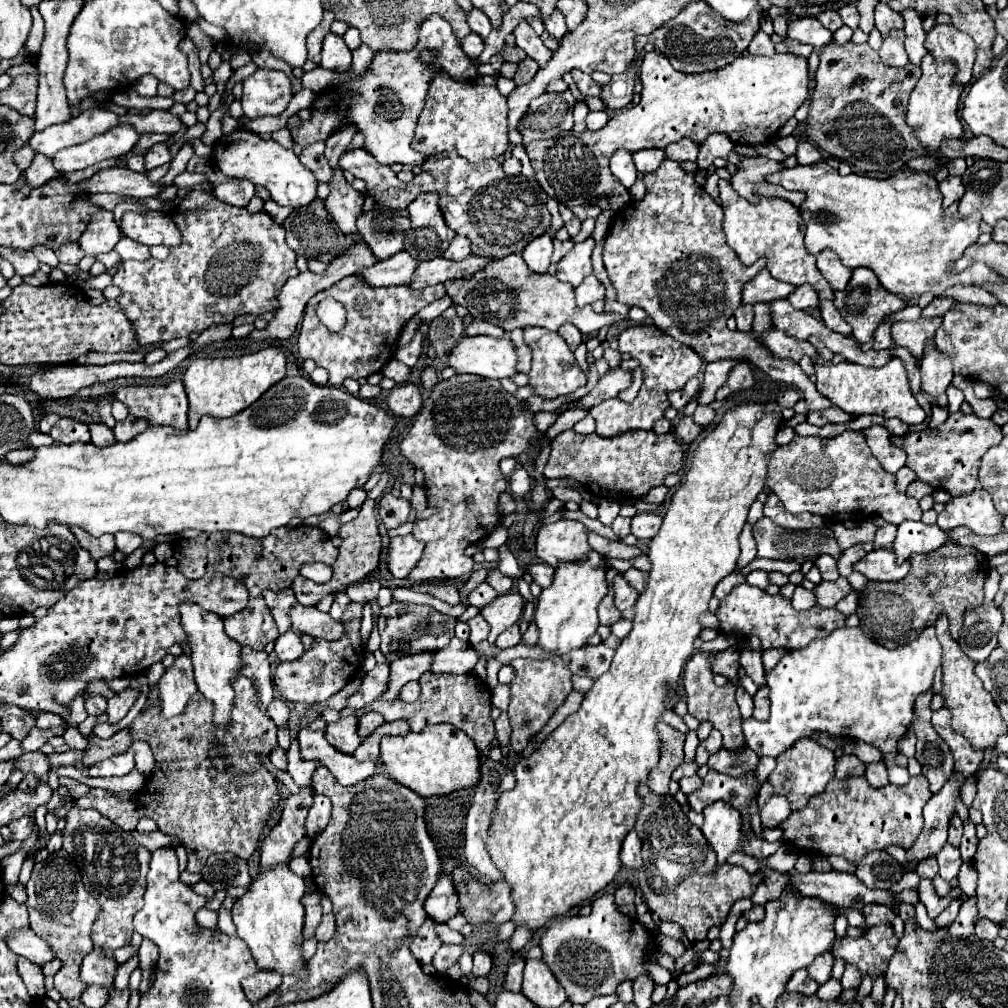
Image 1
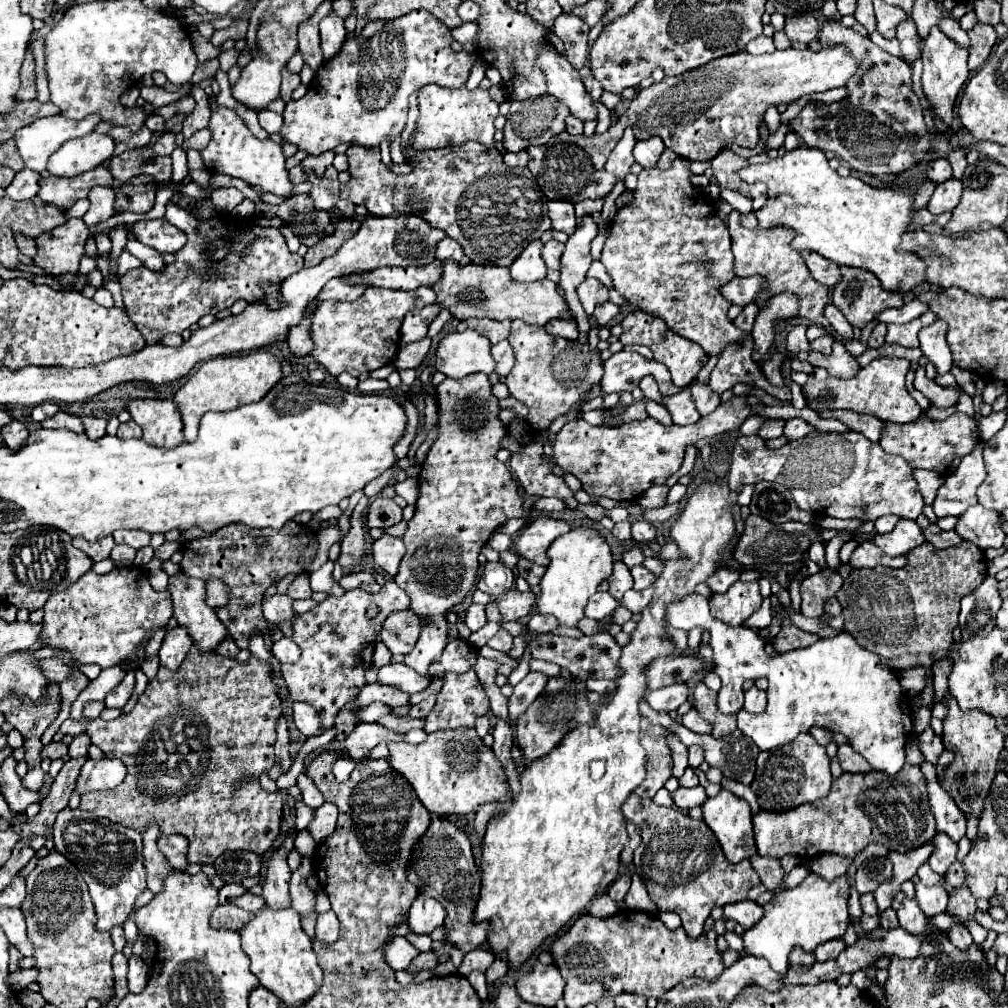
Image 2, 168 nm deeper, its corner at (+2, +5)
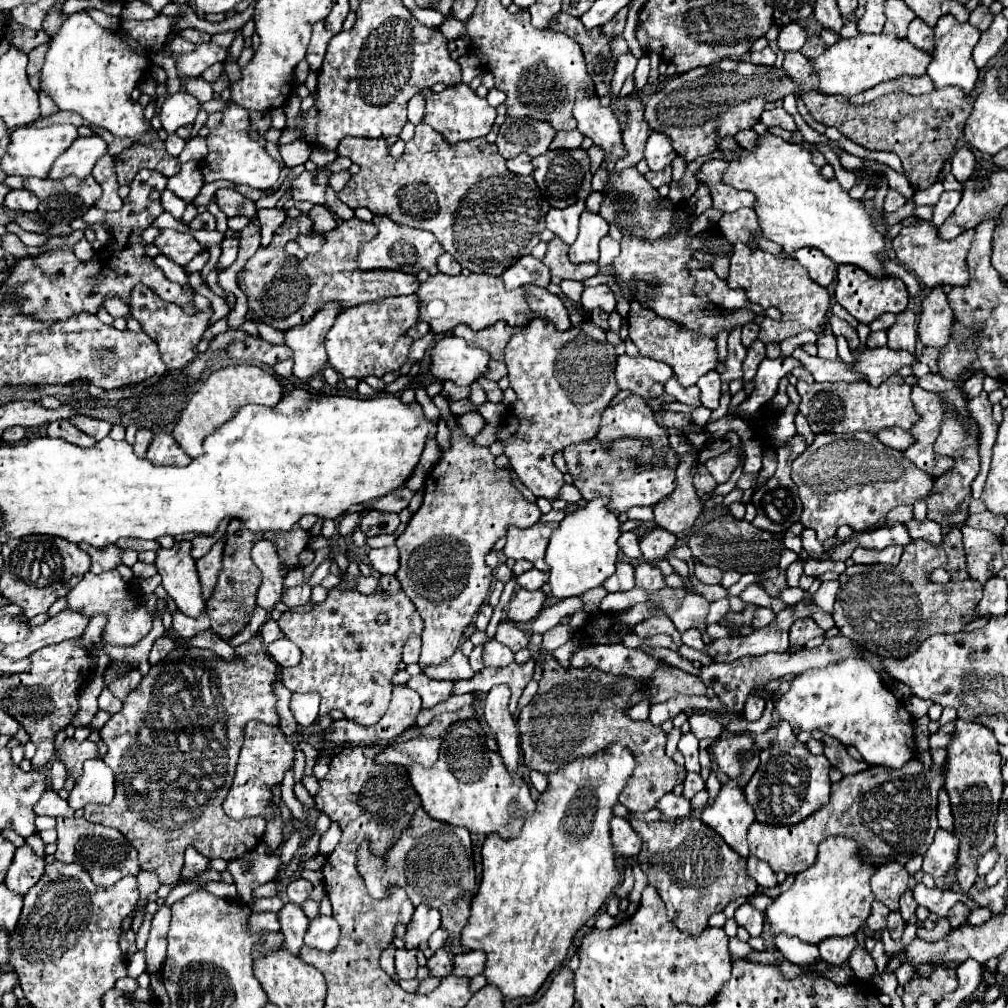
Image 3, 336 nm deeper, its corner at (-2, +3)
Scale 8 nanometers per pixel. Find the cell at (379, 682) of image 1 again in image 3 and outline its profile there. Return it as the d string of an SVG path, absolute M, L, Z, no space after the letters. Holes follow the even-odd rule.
M423 673L411 677L407 685L421 695L423 709L433 709L437 703L441 703L453 695L453 683L451 681L433 681L433 679L425 677Z

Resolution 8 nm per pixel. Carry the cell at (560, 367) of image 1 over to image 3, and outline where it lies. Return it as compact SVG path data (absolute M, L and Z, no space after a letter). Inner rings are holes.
M535 317L521 333L513 335L505 347L505 365L511 389L517 393L517 401L511 407L503 427L495 439L503 443L509 465L513 467L519 481L535 495L553 501L563 487L561 471L553 463L553 455L563 451L567 445L589 441L599 431L601 413L609 407L611 399L619 393L615 383L615 347L607 341L605 331L591 321L583 321L581 327L569 327L567 331L555 329L545 319Z

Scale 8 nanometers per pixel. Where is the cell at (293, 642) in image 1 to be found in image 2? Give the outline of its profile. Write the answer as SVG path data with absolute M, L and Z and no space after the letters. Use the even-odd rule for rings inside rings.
M283 637L283 639L279 639L279 641L273 643L271 653L273 653L281 663L295 663L295 661L299 661L301 649L299 649L299 645L297 645L293 639Z

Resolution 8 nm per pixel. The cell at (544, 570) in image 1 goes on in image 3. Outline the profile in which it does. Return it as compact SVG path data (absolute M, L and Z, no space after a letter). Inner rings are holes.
M529 569L527 573L523 573L523 575L519 575L517 577L517 583L523 587L523 589L541 589L541 585L547 581L547 573L543 573L543 571L539 571L539 569Z

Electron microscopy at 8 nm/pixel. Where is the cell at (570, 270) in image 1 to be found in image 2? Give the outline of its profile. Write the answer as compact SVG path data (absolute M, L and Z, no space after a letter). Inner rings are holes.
M583 217L577 231L565 243L565 251L561 255L561 269L559 269L561 271L559 287L565 291L565 299L573 315L577 315L577 325L581 335L589 335L591 325L589 325L589 317L585 315L579 303L575 287L587 277L589 265L593 261L589 255L589 245L595 239L595 235L597 235L597 223L593 221L593 217Z

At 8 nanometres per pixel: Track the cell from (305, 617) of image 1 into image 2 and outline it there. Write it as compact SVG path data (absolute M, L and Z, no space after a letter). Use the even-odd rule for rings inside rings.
M273 595L263 601L263 615L269 621L271 627L277 627L281 623L293 623L297 613L293 611L293 599L285 595Z

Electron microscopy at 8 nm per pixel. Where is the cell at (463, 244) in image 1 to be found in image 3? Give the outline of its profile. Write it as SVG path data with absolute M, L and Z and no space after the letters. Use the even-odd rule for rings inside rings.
M443 253L439 257L439 271L445 273L445 275L459 275L461 265L457 261L453 261L453 257L449 257L449 253Z

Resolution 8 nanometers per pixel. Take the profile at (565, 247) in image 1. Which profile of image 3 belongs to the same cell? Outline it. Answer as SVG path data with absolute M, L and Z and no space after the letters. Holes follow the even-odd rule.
M555 237L547 243L547 253L543 257L543 263L549 267L551 275L555 275L559 279L583 281L583 279L599 273L597 263L581 263L581 265L571 263L567 257L567 249L569 249L569 245L563 243L559 237Z

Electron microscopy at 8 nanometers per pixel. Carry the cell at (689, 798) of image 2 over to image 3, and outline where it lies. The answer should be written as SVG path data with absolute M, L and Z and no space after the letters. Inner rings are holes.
M667 793L659 803L657 809L667 817L667 819L681 819L691 813L691 803L685 797L677 797L675 793Z

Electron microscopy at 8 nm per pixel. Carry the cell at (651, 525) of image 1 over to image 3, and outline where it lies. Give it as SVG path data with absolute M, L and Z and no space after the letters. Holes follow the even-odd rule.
M655 529L641 539L641 551L643 559L649 563L655 563L659 559L665 559L667 553L675 547L677 537L665 529Z

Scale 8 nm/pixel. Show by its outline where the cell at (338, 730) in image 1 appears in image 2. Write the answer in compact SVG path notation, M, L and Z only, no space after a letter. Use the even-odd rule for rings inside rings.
M357 723L355 729L343 739L343 751L351 757L351 759L359 759L363 755L367 755L375 745L379 745L381 741L389 743L389 741L399 741L401 737L393 731L385 731L381 725L377 723Z

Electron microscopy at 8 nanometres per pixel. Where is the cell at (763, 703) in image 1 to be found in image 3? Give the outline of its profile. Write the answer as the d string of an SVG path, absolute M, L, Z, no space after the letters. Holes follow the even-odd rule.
M751 695L745 703L745 711L743 711L743 717L747 721L757 721L761 715L763 715L763 709L765 709L765 701L759 697L759 695Z

